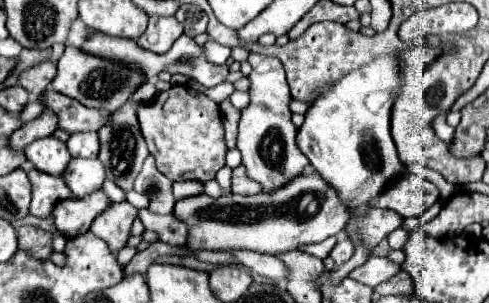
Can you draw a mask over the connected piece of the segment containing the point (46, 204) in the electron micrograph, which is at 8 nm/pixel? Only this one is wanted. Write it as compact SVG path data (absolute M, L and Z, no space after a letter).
M32 168L28 172L28 178L32 182L32 204L30 204L30 214L48 218L52 214L52 208L56 202L72 198L70 188L62 180L62 176L52 176L46 172L40 172Z

